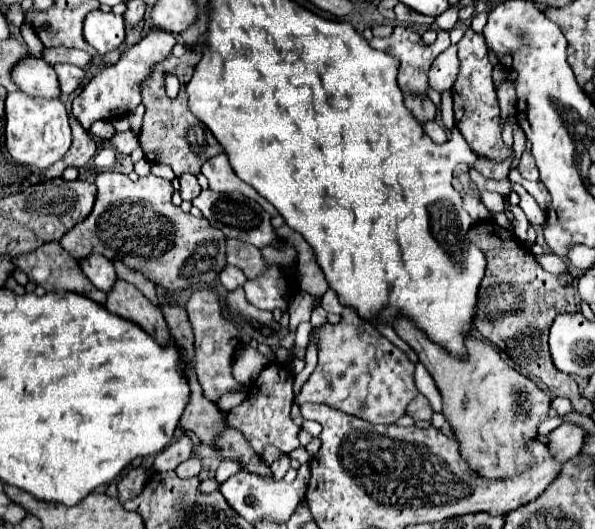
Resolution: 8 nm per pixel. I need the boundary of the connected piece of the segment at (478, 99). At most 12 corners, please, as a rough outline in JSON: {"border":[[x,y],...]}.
{"border":[[481,35],[459,41],[455,125],[491,161],[515,157],[501,139],[493,65]]}

